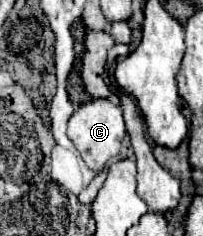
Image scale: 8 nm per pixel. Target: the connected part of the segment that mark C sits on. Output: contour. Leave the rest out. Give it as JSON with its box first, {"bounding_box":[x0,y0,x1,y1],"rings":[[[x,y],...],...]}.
{"bounding_box":[67,99,127,173],"rings":[[[91,99],[89,103],[81,105],[69,119],[67,123],[67,135],[75,143],[77,151],[85,159],[87,167],[95,173],[99,173],[113,157],[119,155],[121,151],[121,141],[127,135],[125,131],[125,121],[123,113],[117,105],[113,105],[107,99]]]}

